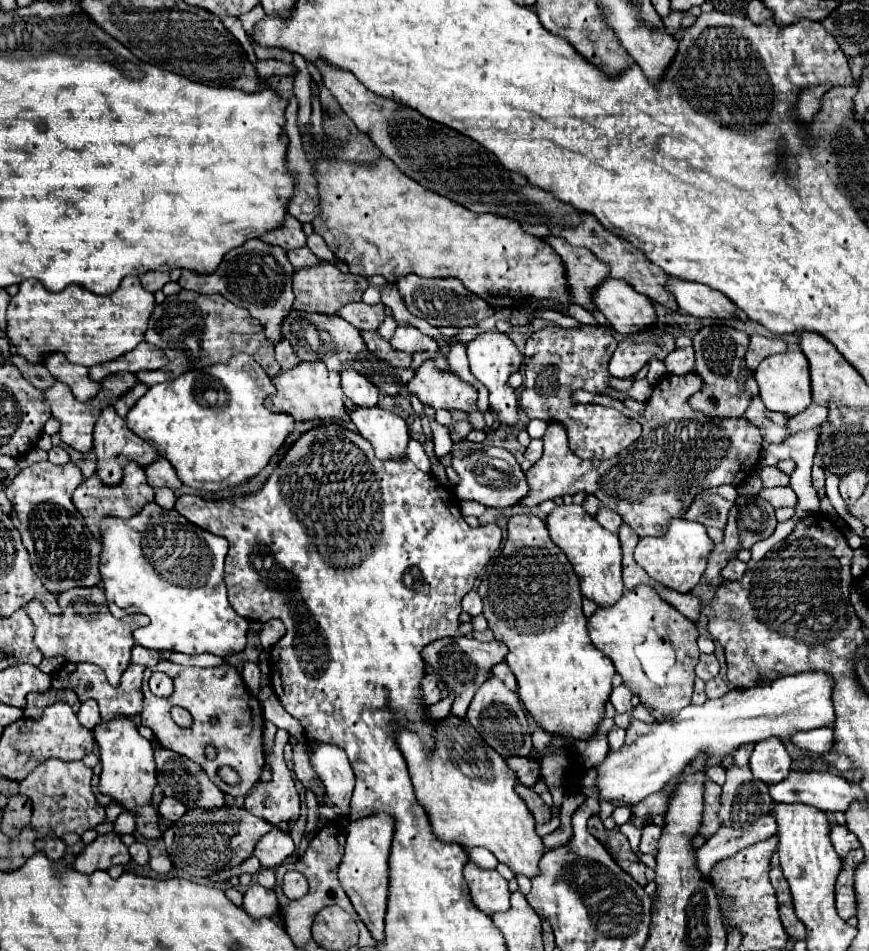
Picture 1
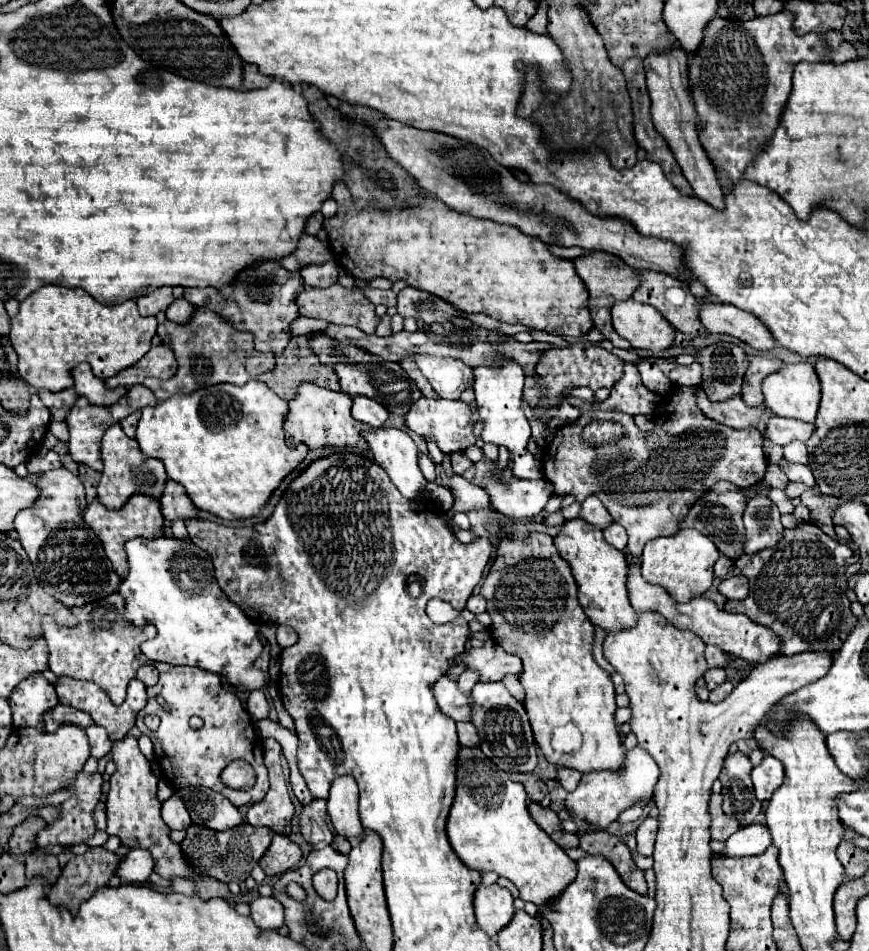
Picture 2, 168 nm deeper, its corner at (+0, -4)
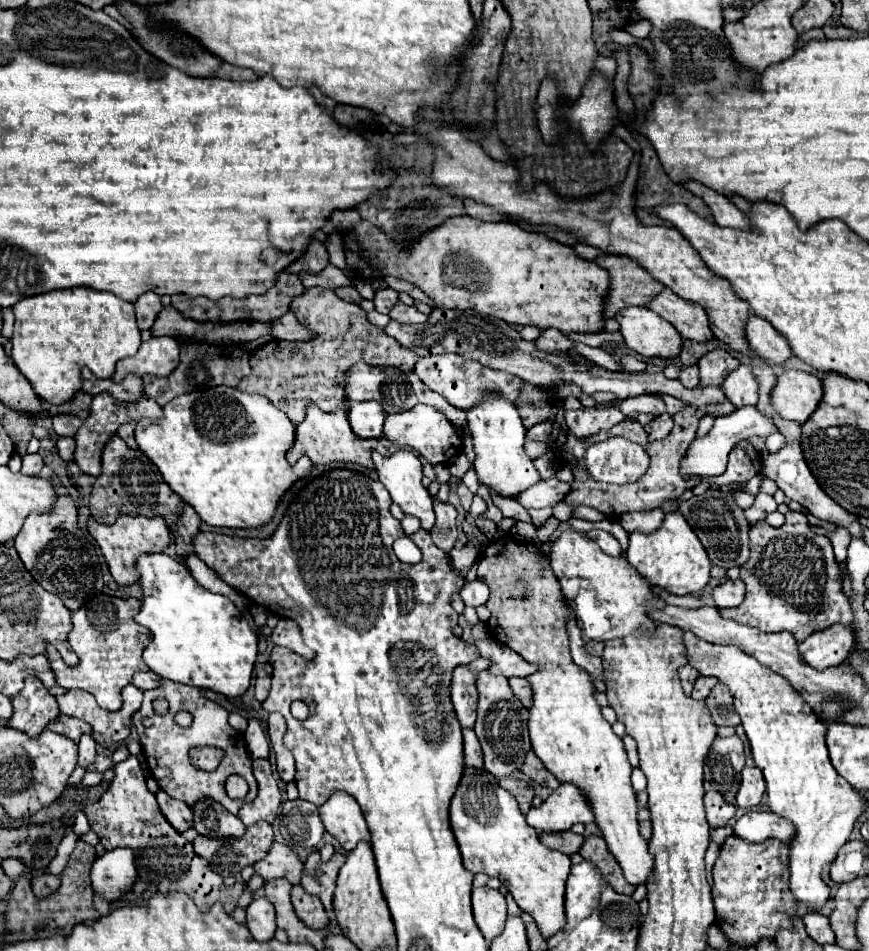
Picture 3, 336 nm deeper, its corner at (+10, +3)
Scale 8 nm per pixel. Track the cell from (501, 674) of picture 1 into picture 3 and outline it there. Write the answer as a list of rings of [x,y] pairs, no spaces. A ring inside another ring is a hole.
[[[510,678],[510,686],[514,690],[514,694],[522,700],[522,704],[526,708],[530,708],[530,700],[532,700],[532,688],[530,688],[530,682],[524,680],[524,678]]]

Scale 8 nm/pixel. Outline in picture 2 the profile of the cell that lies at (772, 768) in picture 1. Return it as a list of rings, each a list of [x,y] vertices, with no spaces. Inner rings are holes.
[[[764,755],[762,763],[752,769],[754,793],[760,801],[768,801],[772,793],[782,785],[782,779],[784,779],[784,767],[776,757]]]

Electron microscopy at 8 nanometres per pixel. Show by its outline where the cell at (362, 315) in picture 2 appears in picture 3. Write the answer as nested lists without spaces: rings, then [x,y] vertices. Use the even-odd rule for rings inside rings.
[[[308,288],[302,296],[294,298],[290,310],[300,324],[312,328],[316,334],[306,342],[284,342],[284,344],[264,344],[250,352],[250,376],[242,378],[236,386],[242,392],[266,396],[278,410],[282,410],[294,424],[306,418],[306,404],[314,402],[324,412],[334,412],[338,404],[348,412],[344,388],[346,372],[356,362],[366,362],[372,366],[394,366],[402,372],[412,372],[418,362],[418,354],[402,348],[394,338],[386,336],[384,330],[372,326],[366,320],[366,312],[350,302],[340,300],[332,290]]]

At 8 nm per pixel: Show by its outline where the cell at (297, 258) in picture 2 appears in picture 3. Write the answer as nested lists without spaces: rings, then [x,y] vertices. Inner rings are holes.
[[[314,240],[308,248],[308,252],[296,260],[294,264],[290,264],[286,270],[288,272],[294,272],[294,274],[300,274],[300,272],[310,272],[310,274],[318,274],[322,272],[322,268],[326,268],[328,264],[328,250],[324,244],[320,244],[318,240]]]

